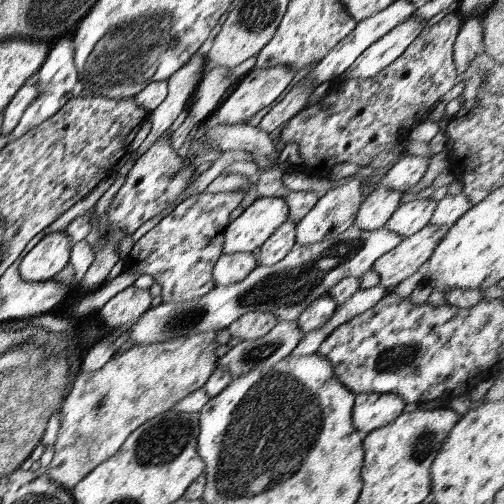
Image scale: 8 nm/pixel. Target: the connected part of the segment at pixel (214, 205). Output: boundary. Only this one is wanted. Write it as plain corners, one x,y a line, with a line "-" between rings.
205,190
187,198
135,242
130,255
124,258
124,271
153,276
162,286
164,303
186,303
202,298
216,286
213,268
223,252
223,232
231,223
230,214
242,199
243,192
237,190
221,193

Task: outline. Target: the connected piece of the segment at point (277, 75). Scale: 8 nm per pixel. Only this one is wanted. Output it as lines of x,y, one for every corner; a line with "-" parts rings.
278,65
267,69
254,67
248,74
240,78
236,82
232,94
222,102
222,106
215,111
218,122
222,125
235,126
241,124
243,120
250,119
256,112
260,112
262,108
270,106
294,80
295,70
288,65

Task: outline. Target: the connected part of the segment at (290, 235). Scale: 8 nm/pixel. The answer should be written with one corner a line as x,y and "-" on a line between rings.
288,218
276,232
255,252
258,265
273,265
280,262
295,245
296,224

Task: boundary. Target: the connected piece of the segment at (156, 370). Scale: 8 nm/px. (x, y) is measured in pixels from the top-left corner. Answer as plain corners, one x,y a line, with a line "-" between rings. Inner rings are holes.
219,330
172,337
164,342
134,345
129,350
111,358
97,371
78,373
72,391
63,399
60,428
55,441
55,453
47,466
50,478
61,487
71,491
89,472
114,456
124,441
139,426
163,412
170,411
175,404
194,391
202,388
217,367
216,334

